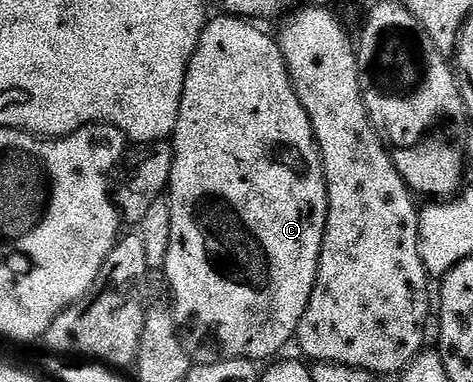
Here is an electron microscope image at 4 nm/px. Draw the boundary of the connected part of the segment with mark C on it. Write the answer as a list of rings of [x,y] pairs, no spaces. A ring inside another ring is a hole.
[[[214,16],[214,17],[211,17],[211,18],[210,18],[210,19],[209,19],[209,21],[207,21],[207,24],[206,24],[206,27],[205,27],[205,28],[203,28],[203,30],[202,30],[202,35],[201,35],[201,36],[200,36],[200,40],[199,40],[199,41],[198,41],[198,47],[197,47],[197,48],[196,48],[196,52],[195,52],[195,53],[194,53],[194,54],[193,54],[193,56],[191,56],[191,58],[190,58],[190,66],[189,66],[189,68],[187,68],[187,70],[186,70],[186,79],[185,79],[185,80],[184,80],[184,92],[183,92],[183,93],[182,93],[182,99],[181,99],[181,100],[180,100],[180,112],[179,112],[179,113],[178,113],[178,119],[177,119],[177,120],[176,120],[176,128],[175,128],[175,129],[174,129],[174,132],[173,132],[173,135],[172,135],[172,145],[173,145],[173,148],[174,148],[174,159],[173,159],[173,160],[172,160],[172,172],[171,172],[171,173],[170,173],[170,185],[169,185],[169,187],[168,187],[168,201],[169,201],[169,203],[170,203],[170,208],[171,208],[171,210],[172,210],[172,238],[171,238],[171,239],[170,239],[170,240],[168,240],[168,256],[167,256],[167,257],[166,257],[166,265],[165,265],[165,267],[164,267],[164,275],[165,275],[165,274],[166,274],[166,278],[167,278],[167,280],[168,280],[168,281],[170,281],[170,290],[171,290],[171,292],[172,292],[172,293],[174,293],[174,302],[173,302],[173,301],[172,301],[172,310],[173,310],[173,313],[174,313],[174,314],[175,314],[175,315],[176,315],[176,318],[177,318],[177,321],[178,321],[178,322],[179,322],[179,323],[181,323],[181,325],[182,325],[182,326],[183,326],[183,327],[184,327],[184,333],[183,333],[183,334],[182,334],[182,344],[183,344],[183,346],[185,346],[185,348],[186,348],[186,353],[187,353],[187,354],[189,354],[189,355],[190,355],[190,357],[191,357],[191,359],[194,359],[194,360],[197,360],[197,361],[198,361],[198,362],[216,362],[216,361],[218,361],[218,359],[219,359],[219,358],[249,358],[249,359],[251,359],[251,360],[259,360],[259,359],[258,359],[258,358],[270,358],[270,357],[271,357],[271,358],[270,358],[270,359],[273,359],[273,358],[274,358],[274,357],[275,357],[275,356],[278,356],[278,355],[274,355],[274,356],[273,356],[273,354],[278,354],[278,353],[280,353],[280,352],[281,352],[281,350],[282,350],[282,349],[284,349],[284,348],[285,348],[285,346],[286,346],[286,345],[288,345],[288,344],[289,344],[289,342],[292,342],[292,339],[293,339],[293,338],[294,338],[294,337],[295,337],[295,335],[297,335],[297,333],[298,333],[298,325],[299,325],[299,324],[300,324],[300,320],[301,320],[301,319],[302,319],[302,317],[303,317],[303,316],[304,316],[304,312],[305,312],[305,311],[306,311],[306,309],[307,309],[307,308],[308,308],[308,304],[309,304],[309,303],[310,303],[310,297],[311,297],[311,296],[312,296],[312,292],[313,292],[313,291],[314,291],[314,285],[315,285],[315,284],[316,284],[316,280],[317,280],[317,279],[318,279],[318,265],[319,265],[319,264],[320,264],[320,256],[321,256],[321,255],[322,255],[322,241],[323,241],[323,240],[324,240],[324,232],[325,232],[325,231],[326,231],[326,217],[327,217],[327,216],[328,216],[328,200],[327,200],[327,199],[326,199],[326,177],[325,177],[325,176],[324,176],[324,172],[323,172],[323,171],[322,171],[322,153],[320,153],[320,152],[319,152],[319,151],[318,151],[318,141],[316,141],[316,140],[315,140],[315,139],[314,139],[314,129],[313,129],[313,128],[312,128],[312,120],[311,120],[311,119],[310,119],[310,117],[309,117],[309,116],[308,116],[308,112],[307,112],[307,111],[306,111],[306,109],[305,109],[305,108],[304,108],[304,104],[300,104],[300,96],[296,96],[296,92],[295,92],[295,91],[294,91],[294,85],[293,85],[293,84],[292,84],[292,80],[291,80],[291,79],[290,79],[290,73],[289,73],[289,72],[288,72],[288,68],[287,68],[287,67],[286,67],[286,61],[285,61],[285,60],[284,60],[284,56],[283,56],[283,55],[282,55],[282,50],[281,50],[281,48],[280,48],[280,47],[279,47],[279,46],[278,46],[278,44],[277,44],[277,41],[275,41],[275,39],[274,39],[274,38],[273,38],[273,37],[271,37],[271,35],[270,35],[270,38],[269,38],[269,36],[268,36],[268,35],[266,35],[266,34],[265,34],[265,32],[264,32],[264,31],[262,31],[262,30],[261,30],[261,28],[260,28],[260,27],[258,27],[258,26],[261,26],[261,25],[258,25],[258,24],[255,24],[255,23],[254,23],[254,22],[253,22],[253,21],[250,21],[250,20],[247,20],[247,19],[245,19],[245,18],[239,18],[239,17],[237,17],[237,16]]]

